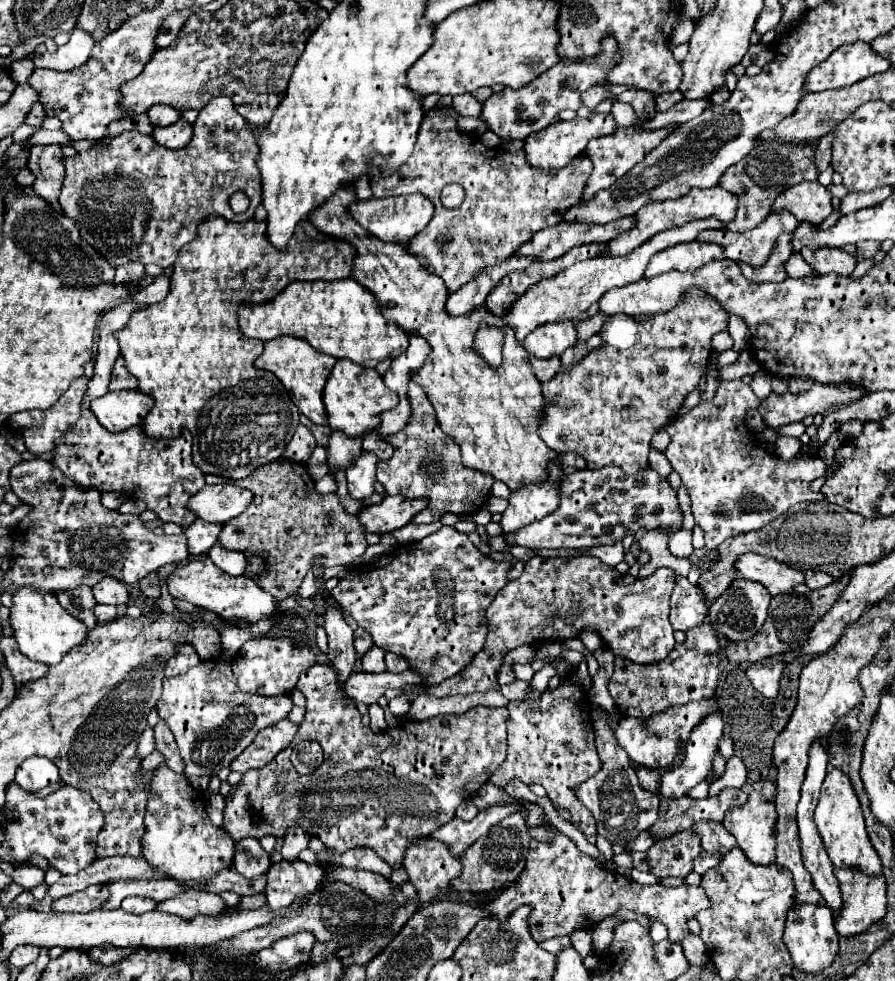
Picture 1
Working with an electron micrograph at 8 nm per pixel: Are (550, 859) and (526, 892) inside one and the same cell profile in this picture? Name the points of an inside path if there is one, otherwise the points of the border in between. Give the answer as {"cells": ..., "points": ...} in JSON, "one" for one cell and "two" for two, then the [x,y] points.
{"cells":"one","points":[[535,874]]}

